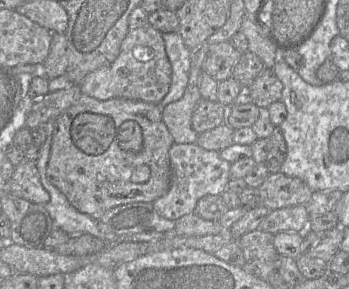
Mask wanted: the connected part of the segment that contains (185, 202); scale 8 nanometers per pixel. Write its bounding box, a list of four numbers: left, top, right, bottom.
[153,143,231,221]

